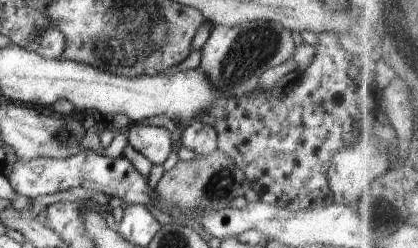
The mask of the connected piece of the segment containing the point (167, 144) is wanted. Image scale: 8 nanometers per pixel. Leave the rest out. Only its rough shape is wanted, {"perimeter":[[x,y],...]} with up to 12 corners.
{"perimeter":[[130,124],[129,145],[153,165],[172,152],[164,127]]}

